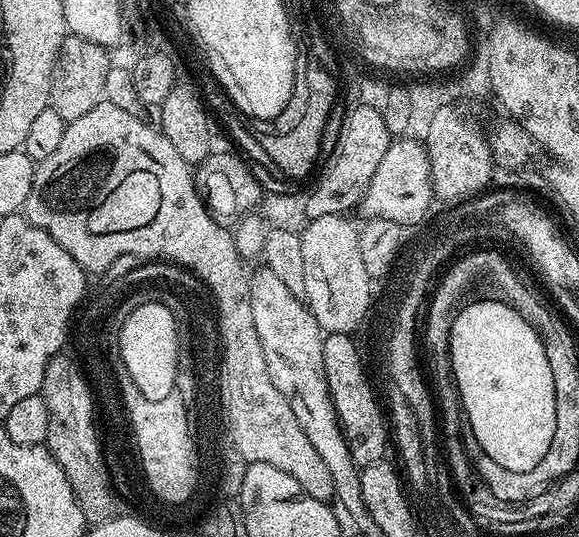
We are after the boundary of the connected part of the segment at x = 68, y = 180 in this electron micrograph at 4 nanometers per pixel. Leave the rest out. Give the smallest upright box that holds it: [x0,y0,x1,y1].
[24,101,334,502]

